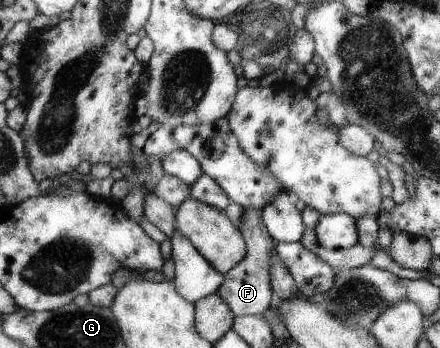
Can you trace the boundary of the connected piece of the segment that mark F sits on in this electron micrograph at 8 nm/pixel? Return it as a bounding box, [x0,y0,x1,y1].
[218,207,274,317]

